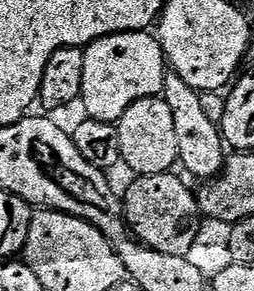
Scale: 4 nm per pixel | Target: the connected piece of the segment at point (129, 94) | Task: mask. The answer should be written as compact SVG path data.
M133 30L127 34L109 34L103 38L97 38L95 42L85 47L84 56L84 88L82 89L81 105L86 105L86 110L91 119L95 122L113 122L115 124L122 121L124 112L132 108L145 98L159 97L168 85L168 63L166 54L162 51L157 37L153 33Z

